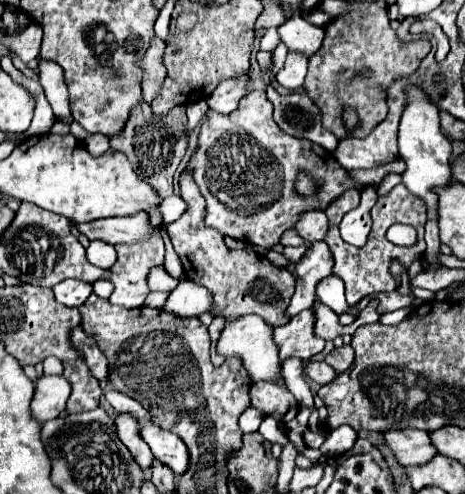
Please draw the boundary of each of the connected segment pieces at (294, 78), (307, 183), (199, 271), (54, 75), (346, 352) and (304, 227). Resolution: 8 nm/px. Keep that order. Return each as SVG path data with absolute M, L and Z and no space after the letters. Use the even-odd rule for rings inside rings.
M289 53L285 67L277 73L277 83L287 91L297 91L303 85L307 73L307 57L299 53Z
M299 173L299 179L297 179L297 185L295 185L295 191L299 191L301 195L313 193L313 191L315 191L315 183L313 183L313 179L307 177L305 173Z
M183 173L179 185L181 185L181 197L187 203L187 211L177 221L167 225L167 233L183 263L187 279L209 287L215 297L217 309L223 311L223 315L227 317L255 313L263 317L267 323L275 323L277 327L287 323L287 319L283 317L283 311L287 309L287 303L291 301L291 295L295 291L295 279L291 277L291 273L285 267L271 265L265 257L257 253L229 249L223 243L223 235L205 227L203 197L199 195L199 189L195 187L191 175Z
M38 57L39 81L43 85L43 91L47 95L49 105L53 107L53 113L57 120L71 123L71 111L69 111L69 97L67 97L67 85L64 79L63 69L53 61L44 61Z
M343 345L339 349L333 349L333 353L329 353L325 357L325 361L329 365L333 365L333 369L339 373L339 371L347 371L347 367L351 367L353 363L353 351L349 345Z
M321 209L301 213L299 221L295 223L295 231L297 231L297 235L301 235L309 243L323 241L323 235L327 233L327 217L325 217L325 213Z

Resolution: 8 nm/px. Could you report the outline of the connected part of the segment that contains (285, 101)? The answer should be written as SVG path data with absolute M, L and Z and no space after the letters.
M273 85L267 87L267 97L275 107L275 123L289 135L309 139L329 153L335 151L339 139L321 125L321 113L315 103L303 93L281 93Z

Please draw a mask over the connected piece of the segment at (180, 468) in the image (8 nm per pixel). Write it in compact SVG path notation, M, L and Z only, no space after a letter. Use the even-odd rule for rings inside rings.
M139 421L139 433L151 447L153 457L167 465L175 475L181 475L187 469L187 449L177 435L161 429L151 421Z

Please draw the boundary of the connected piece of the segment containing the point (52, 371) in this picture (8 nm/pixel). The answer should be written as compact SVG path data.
M54 356L47 357L43 361L44 375L62 375L64 372L63 364Z

